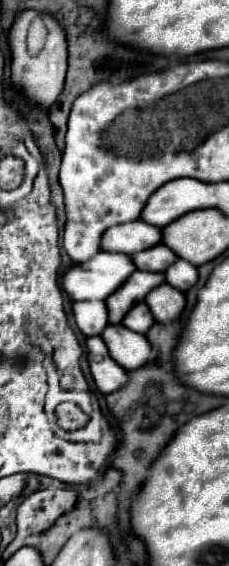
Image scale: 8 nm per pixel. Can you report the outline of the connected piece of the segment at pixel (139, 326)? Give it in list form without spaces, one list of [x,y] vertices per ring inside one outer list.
[[[138,302],[128,310],[122,324],[138,334],[146,334],[150,330],[150,326],[154,324],[154,316],[150,314],[150,308],[144,302]]]

